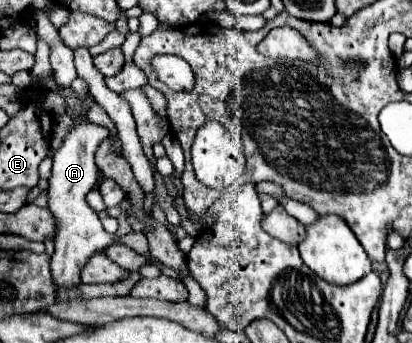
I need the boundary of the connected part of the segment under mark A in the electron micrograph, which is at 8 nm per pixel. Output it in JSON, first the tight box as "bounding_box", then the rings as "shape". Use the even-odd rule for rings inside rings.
{"bounding_box":[48,119,114,291],"shape":[[[74,119],[74,127],[66,133],[60,149],[54,153],[54,169],[50,177],[50,189],[48,189],[48,207],[58,221],[58,231],[54,237],[56,251],[50,263],[56,291],[62,287],[64,289],[78,287],[82,283],[80,271],[90,259],[90,255],[114,243],[114,235],[102,229],[102,223],[96,211],[86,203],[86,193],[98,183],[98,167],[94,163],[94,153],[108,135],[110,133],[106,127]]]}

